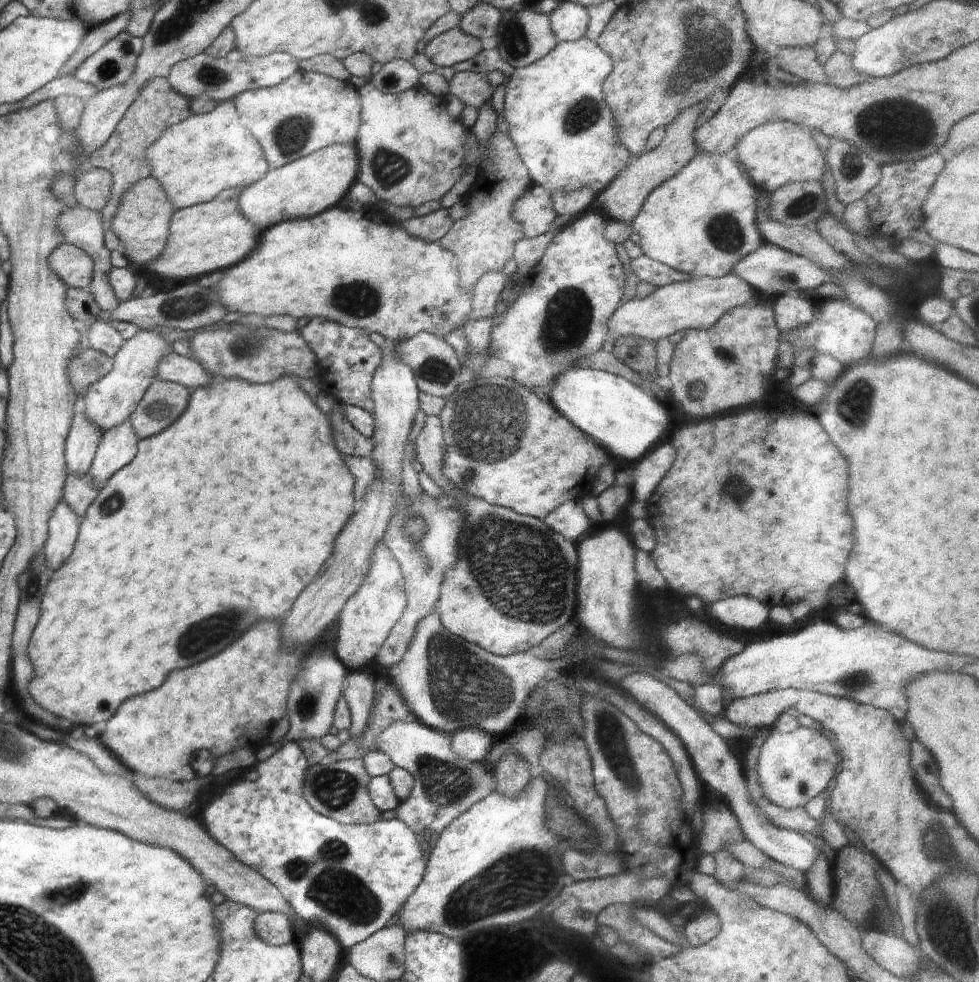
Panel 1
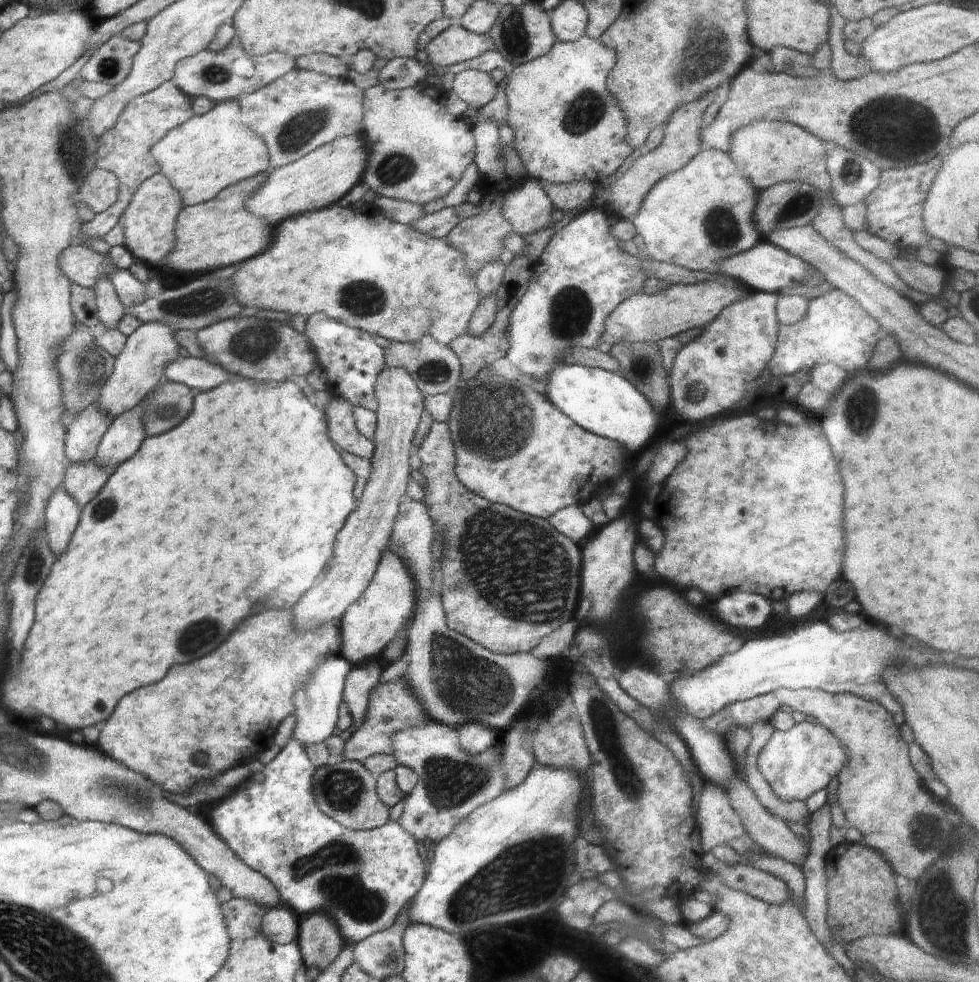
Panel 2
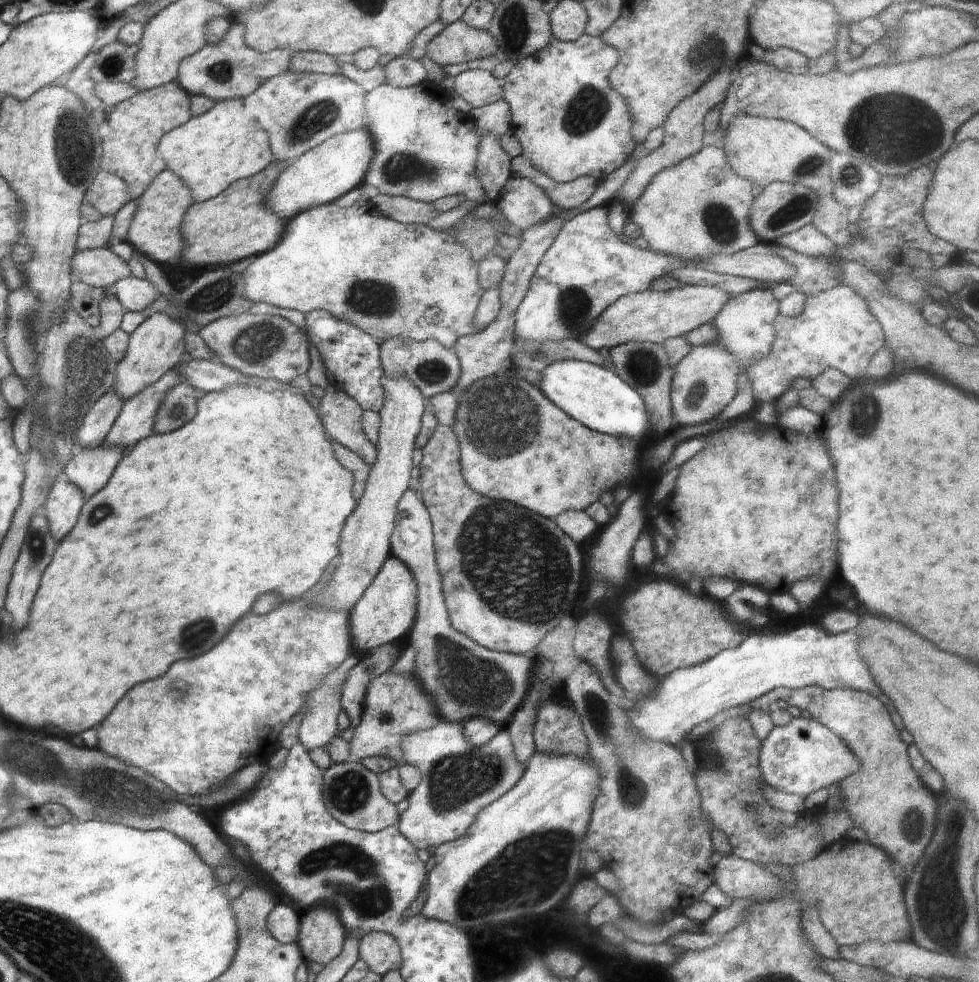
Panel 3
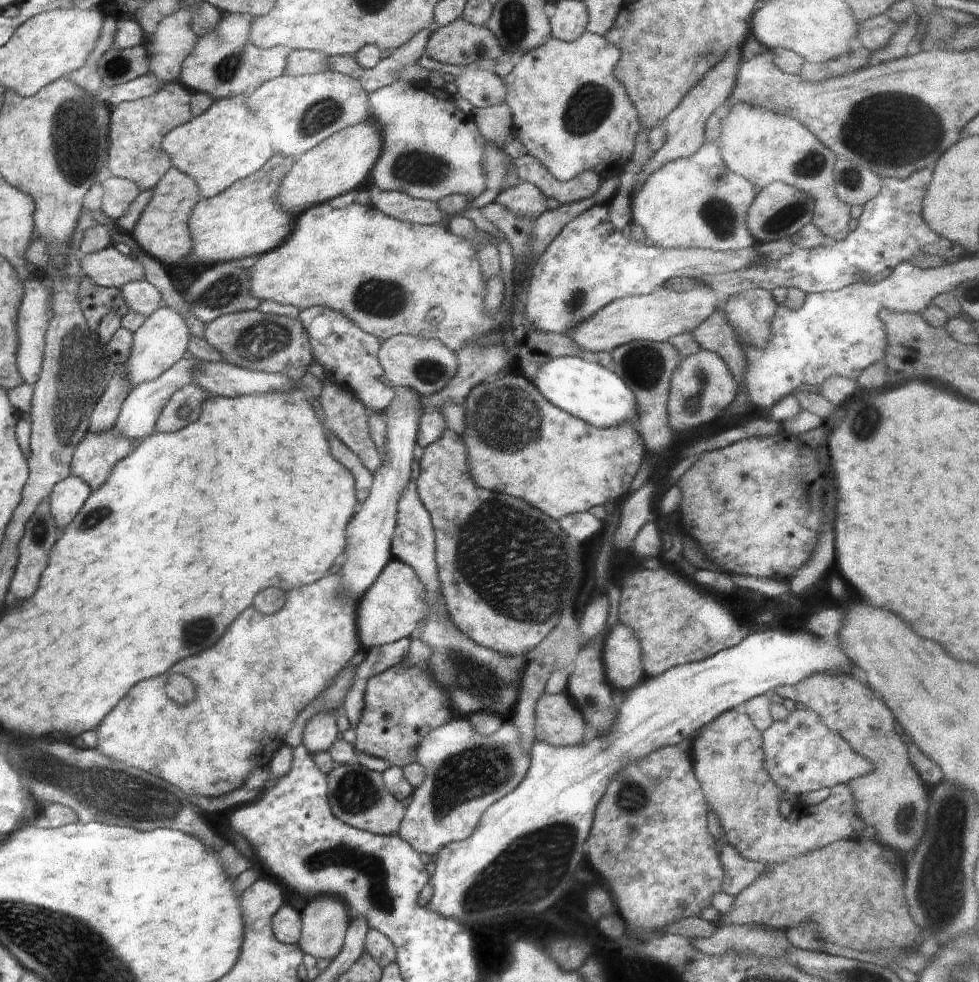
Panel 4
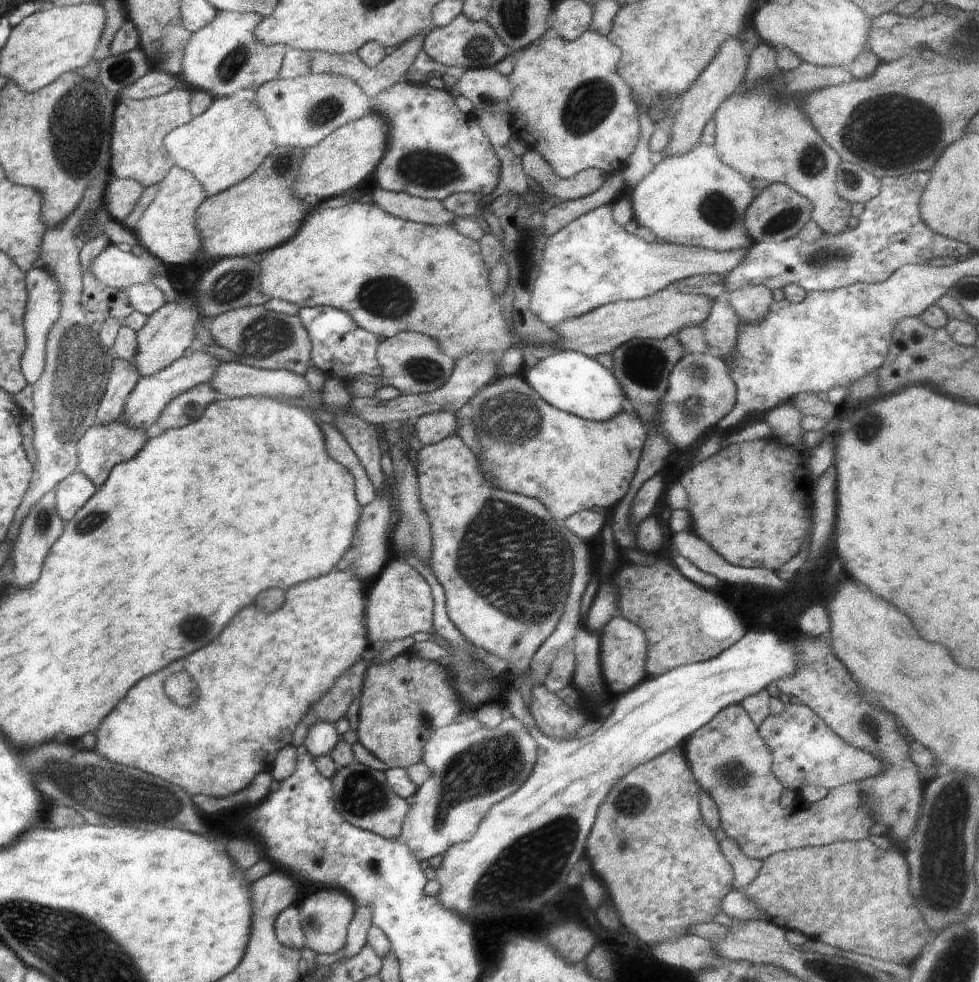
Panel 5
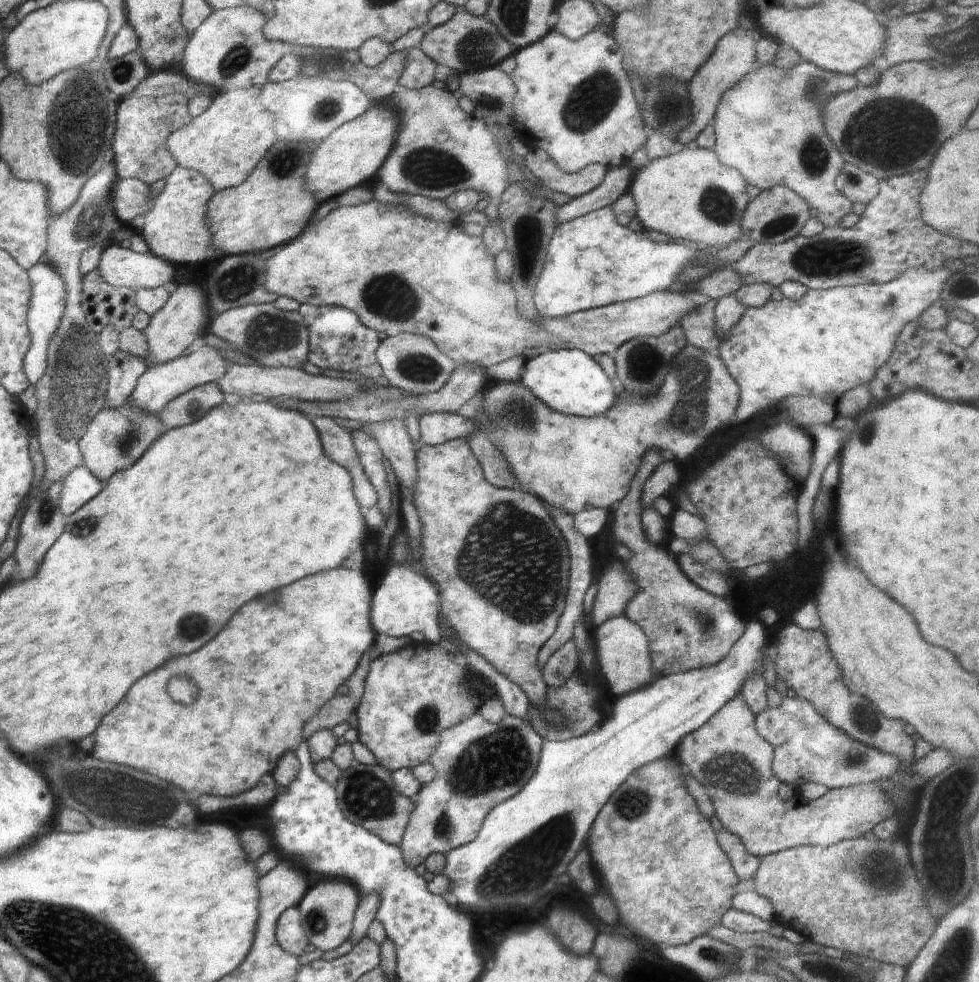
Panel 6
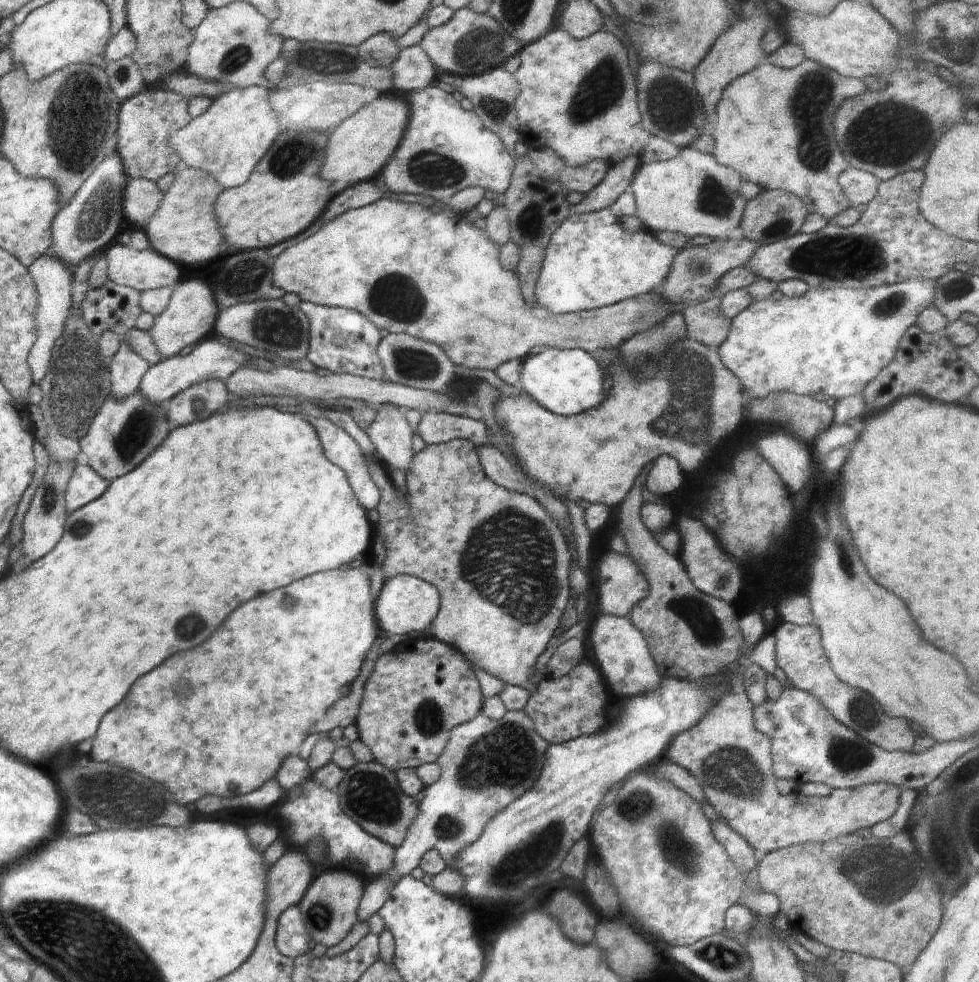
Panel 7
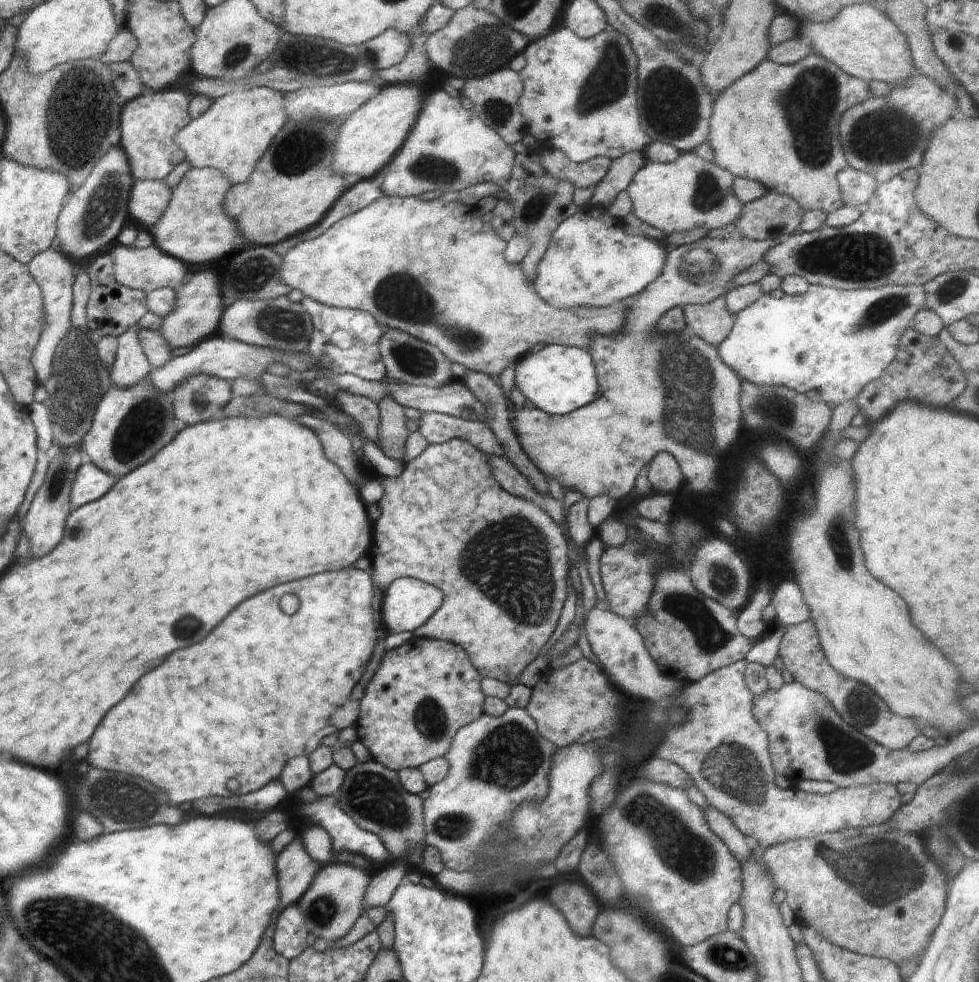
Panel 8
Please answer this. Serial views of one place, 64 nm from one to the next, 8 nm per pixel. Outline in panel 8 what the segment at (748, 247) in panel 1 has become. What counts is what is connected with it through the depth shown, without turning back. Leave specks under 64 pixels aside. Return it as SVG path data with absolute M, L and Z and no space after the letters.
M694 152L681 153L672 162L646 162L646 164L634 175L626 192L632 201L632 216L635 220L647 223L654 229L660 229L664 234L688 232L696 228L720 228L734 225L735 220L742 212L743 200L734 194L732 183L735 176L726 169L720 168L716 163L709 162L698 157Z

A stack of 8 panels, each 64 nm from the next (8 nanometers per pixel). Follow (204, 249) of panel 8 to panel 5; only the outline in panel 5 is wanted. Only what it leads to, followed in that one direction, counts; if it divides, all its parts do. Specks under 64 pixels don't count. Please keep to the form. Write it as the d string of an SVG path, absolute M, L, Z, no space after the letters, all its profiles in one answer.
M183 168L170 169L160 181L157 196L139 219L133 231L145 250L159 258L164 264L182 266L186 262L209 256L203 249L203 240L195 225L197 208L208 196L202 183Z

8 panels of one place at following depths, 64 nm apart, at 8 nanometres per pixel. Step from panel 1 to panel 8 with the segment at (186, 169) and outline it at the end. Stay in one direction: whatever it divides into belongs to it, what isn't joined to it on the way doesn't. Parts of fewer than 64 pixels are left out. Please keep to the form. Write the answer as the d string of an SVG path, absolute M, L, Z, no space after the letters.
M250 88L230 91L213 101L204 114L177 132L174 142L186 152L186 158L194 166L220 171L231 182L231 186L243 183L251 177L256 163L286 122L282 104L284 100L278 90Z

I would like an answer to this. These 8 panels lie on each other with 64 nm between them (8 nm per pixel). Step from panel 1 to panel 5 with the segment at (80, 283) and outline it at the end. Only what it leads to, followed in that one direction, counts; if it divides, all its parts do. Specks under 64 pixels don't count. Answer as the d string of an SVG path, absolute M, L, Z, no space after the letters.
M113 242L96 257L92 271L105 285L121 291L132 284L152 283L154 277L150 261L122 251Z

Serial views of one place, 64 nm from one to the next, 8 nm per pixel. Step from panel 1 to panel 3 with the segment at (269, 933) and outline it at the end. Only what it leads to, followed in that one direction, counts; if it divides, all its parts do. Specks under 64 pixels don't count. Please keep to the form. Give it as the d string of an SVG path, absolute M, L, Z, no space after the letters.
M278 902L268 914L266 928L280 943L297 943L300 922L300 917L290 906Z

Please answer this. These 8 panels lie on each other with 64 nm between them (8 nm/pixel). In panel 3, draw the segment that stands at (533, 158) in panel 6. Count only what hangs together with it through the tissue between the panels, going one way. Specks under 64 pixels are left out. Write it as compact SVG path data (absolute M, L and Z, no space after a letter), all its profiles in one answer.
M524 156L511 160L513 177L526 178L534 182L552 202L553 206L570 211L586 202L594 193L598 183L592 176L584 176L568 183L558 183L534 168Z

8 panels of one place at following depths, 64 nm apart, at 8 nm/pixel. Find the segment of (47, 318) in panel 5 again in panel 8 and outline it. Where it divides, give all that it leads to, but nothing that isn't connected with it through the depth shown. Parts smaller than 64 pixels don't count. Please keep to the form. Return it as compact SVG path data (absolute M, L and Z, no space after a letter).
M49 248L47 251L39 252L30 263L27 264L31 275L39 283L43 291L44 306L47 310L47 324L44 327L42 338L31 356L31 363L35 367L35 375L38 377L38 384L44 385L52 374L53 360L56 356L56 347L60 339L69 331L70 310L72 310L72 284L76 274L79 273L78 266L74 260L68 258L60 248Z

